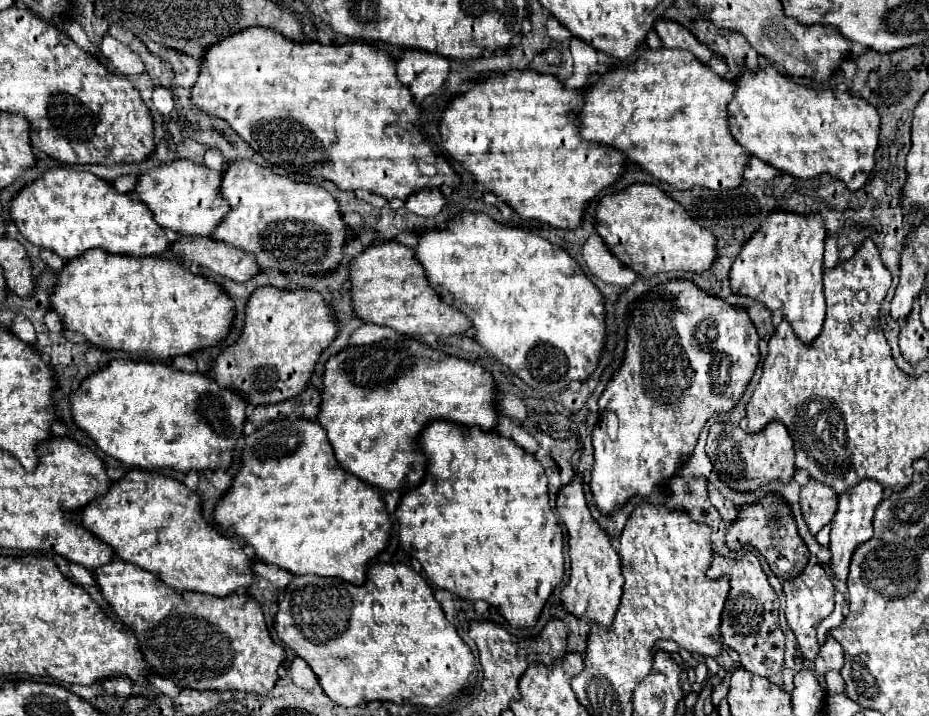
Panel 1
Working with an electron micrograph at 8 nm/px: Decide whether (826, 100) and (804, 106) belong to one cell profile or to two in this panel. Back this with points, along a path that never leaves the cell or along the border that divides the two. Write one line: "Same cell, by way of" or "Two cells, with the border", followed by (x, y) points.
Same cell, by way of (815, 105)

